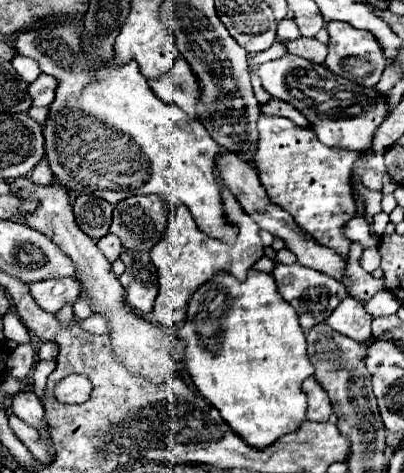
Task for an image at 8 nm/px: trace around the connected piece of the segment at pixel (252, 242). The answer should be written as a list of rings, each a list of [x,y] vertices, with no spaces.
[[[223,189],[223,203],[225,203],[227,219],[239,229],[235,245],[227,245],[225,241],[217,241],[201,233],[189,209],[185,209],[183,205],[177,205],[175,221],[169,225],[165,237],[151,249],[151,261],[159,273],[159,295],[153,307],[153,321],[165,327],[177,329],[179,325],[185,323],[187,303],[191,295],[203,283],[207,283],[217,273],[229,273],[235,279],[243,281],[247,277],[247,271],[253,267],[253,263],[263,257],[263,243],[259,239],[257,223],[245,211],[241,211],[237,199],[233,199],[233,195],[227,189]]]

